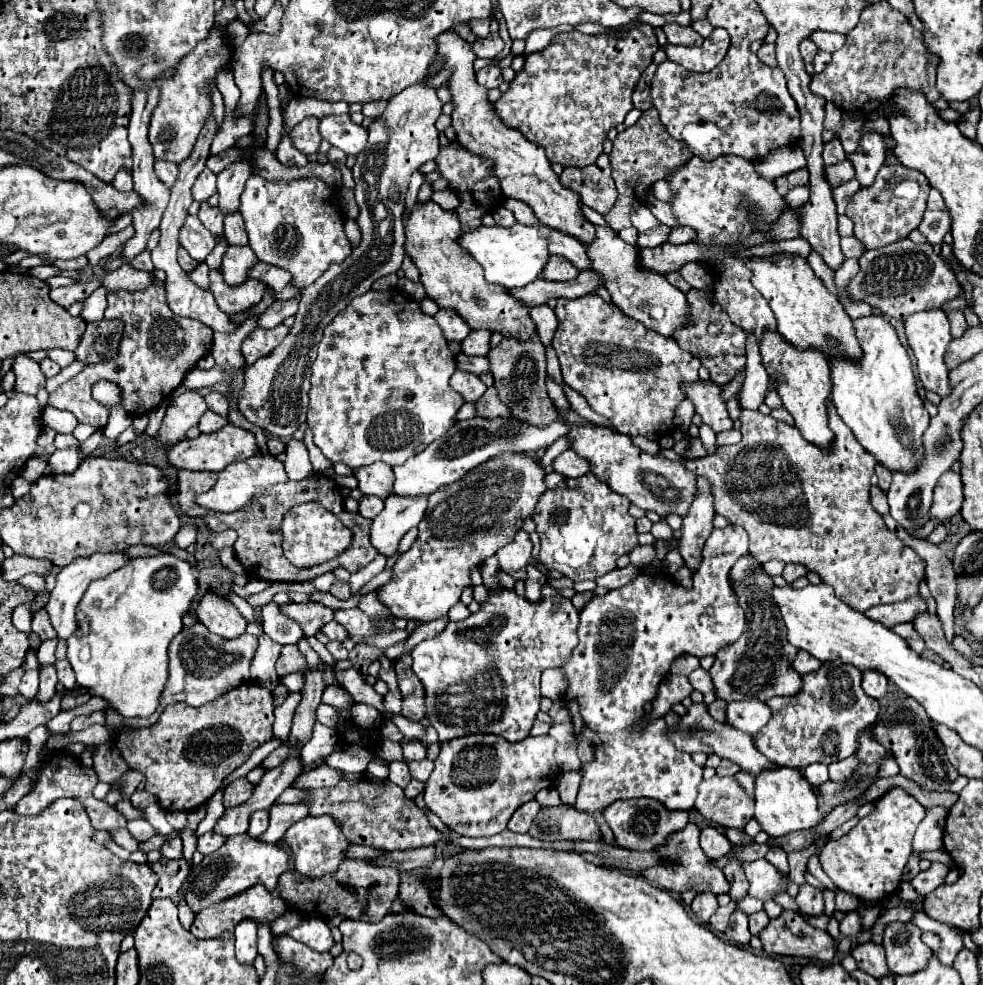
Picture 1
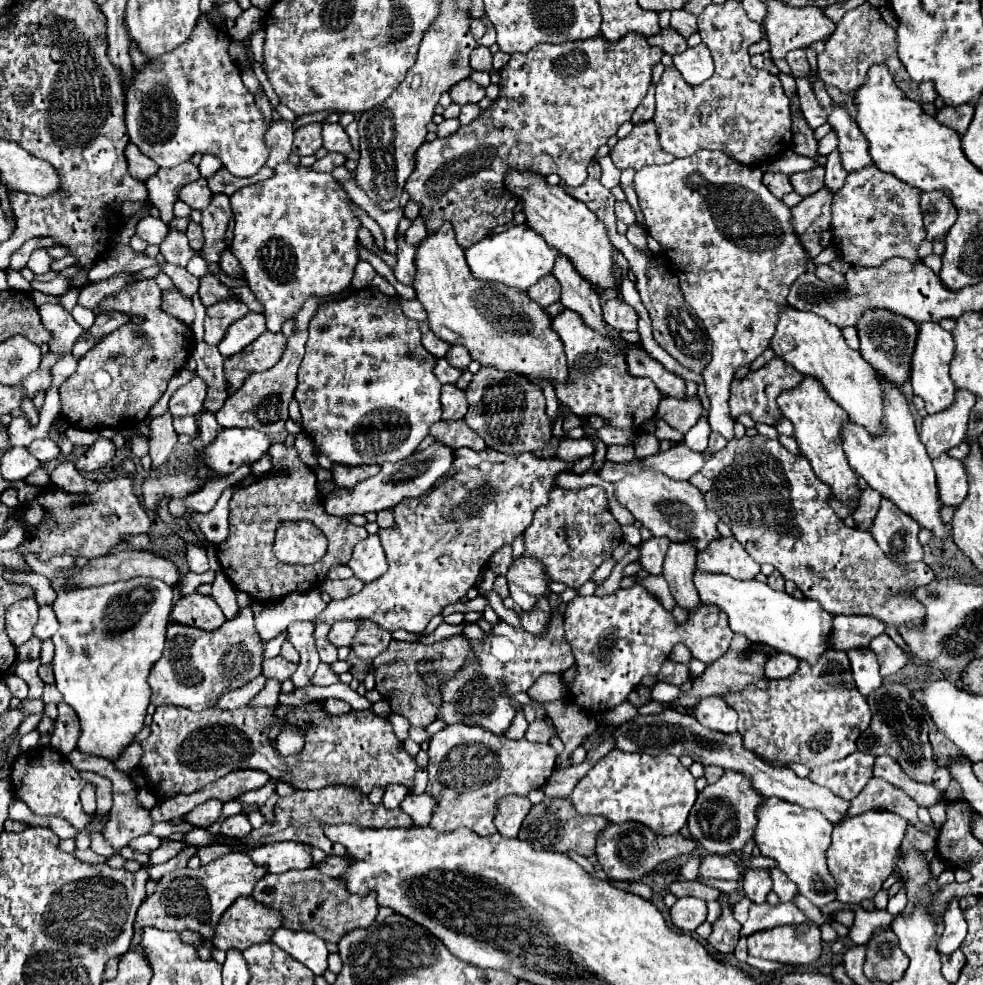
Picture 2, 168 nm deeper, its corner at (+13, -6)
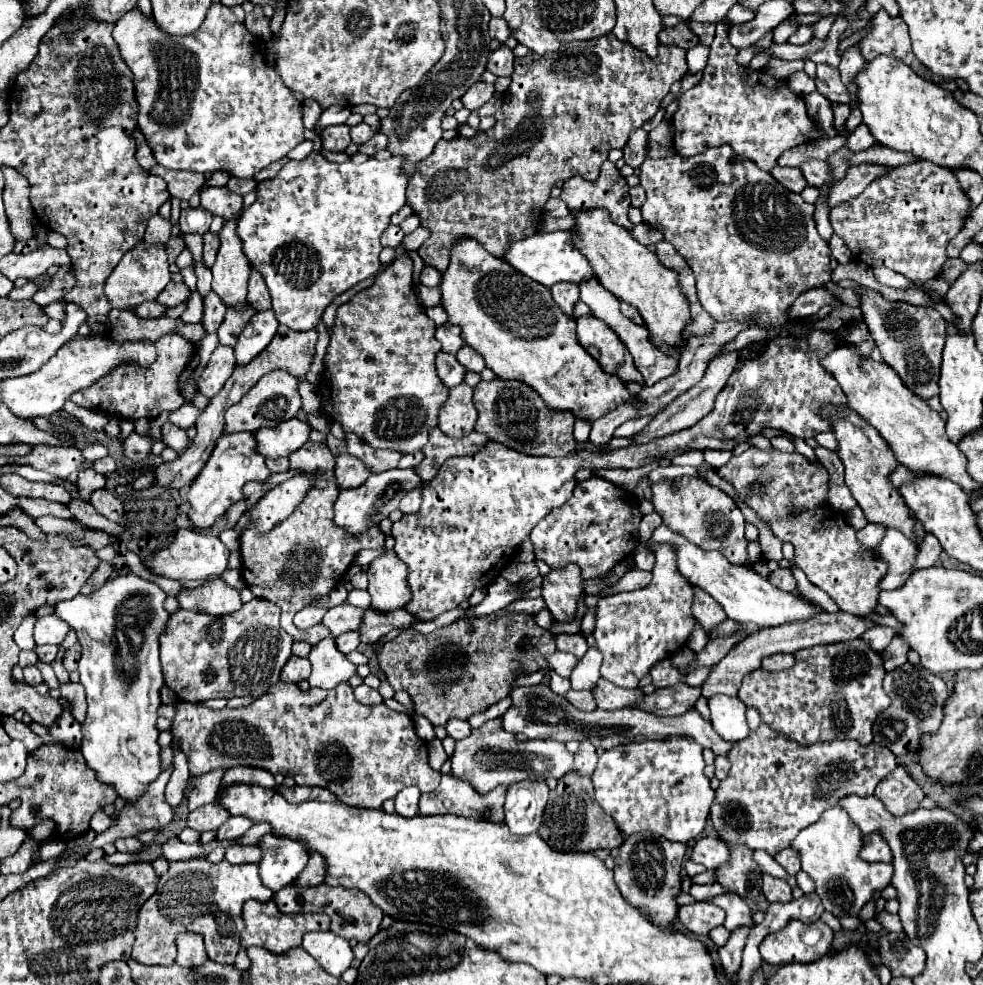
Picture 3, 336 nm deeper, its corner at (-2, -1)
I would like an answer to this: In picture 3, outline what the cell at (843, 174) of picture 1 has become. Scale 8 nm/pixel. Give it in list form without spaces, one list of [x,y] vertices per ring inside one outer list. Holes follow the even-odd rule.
[[[805,161],[801,167],[799,167],[807,179],[807,183],[811,187],[823,187],[823,183],[827,183],[827,163],[825,161]]]

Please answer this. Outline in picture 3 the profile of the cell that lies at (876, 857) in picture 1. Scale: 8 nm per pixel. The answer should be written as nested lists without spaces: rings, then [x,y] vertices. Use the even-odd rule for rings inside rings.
[[[865,835],[861,855],[867,861],[891,861],[891,849],[883,843],[883,839],[879,839],[879,835]]]

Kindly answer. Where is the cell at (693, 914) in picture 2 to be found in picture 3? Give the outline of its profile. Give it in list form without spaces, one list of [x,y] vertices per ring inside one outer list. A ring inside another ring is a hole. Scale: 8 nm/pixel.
[[[699,901],[691,905],[683,905],[679,909],[679,921],[685,925],[689,933],[695,935],[707,935],[717,925],[723,925],[725,911],[713,903]]]

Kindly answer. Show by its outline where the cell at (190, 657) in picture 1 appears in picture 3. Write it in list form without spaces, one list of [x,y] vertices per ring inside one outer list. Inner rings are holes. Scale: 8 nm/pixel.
[[[253,599],[243,603],[239,611],[229,615],[209,615],[199,611],[177,609],[169,615],[165,631],[159,635],[161,643],[161,673],[165,685],[183,701],[201,703],[207,699],[231,699],[231,697],[263,697],[271,685],[279,681],[279,673],[291,657],[293,639],[279,625],[281,609],[265,599]]]

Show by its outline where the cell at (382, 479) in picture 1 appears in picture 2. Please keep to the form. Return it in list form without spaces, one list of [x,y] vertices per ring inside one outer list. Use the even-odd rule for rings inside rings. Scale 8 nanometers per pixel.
[[[344,466],[332,468],[334,484],[342,490],[352,490],[358,482],[376,476],[376,472],[380,472],[380,468],[344,468]]]

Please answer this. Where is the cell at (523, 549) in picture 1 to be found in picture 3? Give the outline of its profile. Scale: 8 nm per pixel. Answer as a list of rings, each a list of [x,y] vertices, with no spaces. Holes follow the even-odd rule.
[[[577,565],[553,569],[543,577],[543,601],[555,621],[573,621],[577,617],[577,603],[581,595],[583,577]]]

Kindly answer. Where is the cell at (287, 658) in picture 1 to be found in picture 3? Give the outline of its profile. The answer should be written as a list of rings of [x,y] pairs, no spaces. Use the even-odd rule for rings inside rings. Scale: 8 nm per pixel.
[[[291,657],[287,661],[287,665],[283,667],[283,675],[281,675],[281,681],[285,683],[299,683],[303,679],[307,679],[311,673],[311,663],[309,659],[301,659],[301,657]]]

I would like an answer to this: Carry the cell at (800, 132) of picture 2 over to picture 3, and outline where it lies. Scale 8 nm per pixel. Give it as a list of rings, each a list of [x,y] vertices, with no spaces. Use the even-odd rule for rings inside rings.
[[[813,91],[809,95],[803,97],[805,105],[807,105],[807,113],[825,129],[827,137],[835,135],[833,129],[833,109],[831,109],[831,101],[825,99],[819,91]]]

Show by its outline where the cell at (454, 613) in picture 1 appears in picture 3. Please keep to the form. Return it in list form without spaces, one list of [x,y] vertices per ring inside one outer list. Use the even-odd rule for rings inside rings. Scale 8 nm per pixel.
[[[499,717],[487,721],[483,727],[473,729],[473,733],[455,745],[455,753],[451,757],[453,775],[459,779],[467,779],[479,793],[487,793],[497,785],[509,787],[515,781],[545,781],[547,777],[561,779],[567,771],[573,769],[573,753],[565,749],[563,743],[553,739],[537,739],[537,741],[517,741],[515,735],[501,729]]]

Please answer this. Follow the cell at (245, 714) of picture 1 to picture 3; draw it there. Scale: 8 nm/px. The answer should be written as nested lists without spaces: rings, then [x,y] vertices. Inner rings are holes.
[[[275,683],[275,687],[271,687],[271,691],[267,695],[263,695],[263,699],[257,699],[255,703],[247,705],[247,707],[239,707],[239,709],[207,709],[203,705],[193,705],[193,703],[177,703],[177,715],[173,719],[173,727],[171,727],[171,733],[173,733],[173,739],[181,745],[183,753],[187,755],[187,761],[189,761],[189,771],[193,775],[203,775],[211,769],[217,769],[217,767],[233,767],[233,765],[249,765],[249,767],[261,767],[261,769],[267,769],[271,771],[273,775],[275,773],[281,773],[281,775],[291,775],[297,785],[317,785],[317,787],[323,787],[323,789],[329,789],[339,801],[347,803],[347,805],[355,805],[355,807],[365,807],[365,809],[381,809],[381,805],[387,801],[387,799],[393,799],[401,789],[409,787],[409,785],[417,785],[421,789],[421,793],[431,793],[437,789],[439,781],[441,781],[441,773],[433,771],[429,767],[429,761],[427,761],[427,743],[423,739],[419,739],[415,735],[415,727],[413,727],[413,721],[409,715],[405,713],[397,713],[397,711],[391,711],[385,703],[379,703],[379,705],[373,705],[373,707],[367,707],[367,705],[361,705],[355,697],[353,697],[353,689],[349,683],[341,683],[339,687],[331,689],[331,691],[323,691],[323,689],[309,689],[309,691],[301,691],[295,683]]]

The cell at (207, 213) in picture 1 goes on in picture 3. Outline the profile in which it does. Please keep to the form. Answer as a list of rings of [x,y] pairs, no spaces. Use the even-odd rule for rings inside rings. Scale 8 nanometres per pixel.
[[[207,231],[205,235],[203,235],[203,239],[205,239],[205,247],[203,247],[203,265],[207,267],[207,269],[211,269],[213,267],[213,263],[215,263],[215,257],[217,257],[217,251],[219,251],[219,237],[215,235],[215,233],[211,233],[211,231]]]

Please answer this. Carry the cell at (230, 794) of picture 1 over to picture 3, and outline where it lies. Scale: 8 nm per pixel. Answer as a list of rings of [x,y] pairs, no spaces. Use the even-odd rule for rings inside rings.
[[[209,803],[203,807],[197,807],[193,813],[189,813],[187,817],[187,827],[203,833],[203,831],[215,831],[219,829],[231,815],[227,815],[227,811],[223,811],[223,807],[219,807],[217,803]]]

